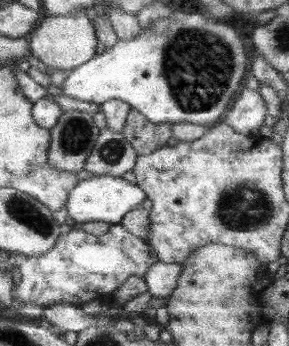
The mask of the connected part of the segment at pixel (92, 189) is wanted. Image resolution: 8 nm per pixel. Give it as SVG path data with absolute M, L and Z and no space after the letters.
M94 175L90 179L78 180L65 205L68 216L75 222L102 221L118 224L127 212L143 205L146 198L146 193L137 184L125 181L122 177Z

